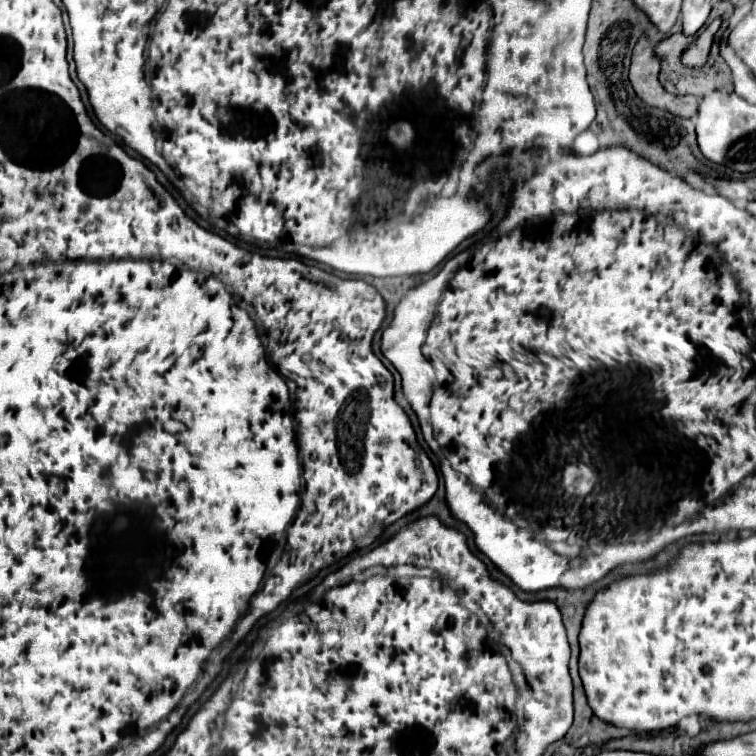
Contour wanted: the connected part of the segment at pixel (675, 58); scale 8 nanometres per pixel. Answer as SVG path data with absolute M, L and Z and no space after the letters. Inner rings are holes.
M681 32L665 38L663 42L659 42L655 46L655 54L659 56L661 60L661 74L659 74L659 82L661 86L671 92L671 94L677 94L677 96L683 96L683 94L691 94L695 98L703 98L705 94L713 92L713 90L721 90L721 88L727 88L729 90L733 88L733 82L731 82L731 68L727 66L727 62L721 58L721 56L709 56L707 62L703 66L697 66L697 68L691 68L691 66L685 66L681 62L681 56L685 52L685 48L693 42L695 36L683 36Z

